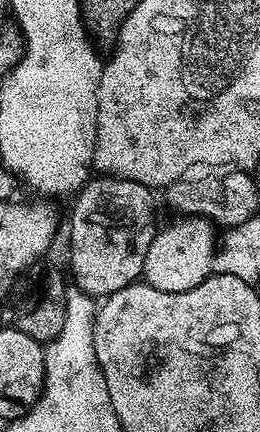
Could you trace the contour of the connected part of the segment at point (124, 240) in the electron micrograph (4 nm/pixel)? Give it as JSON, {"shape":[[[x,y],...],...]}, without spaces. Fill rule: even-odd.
{"shape":[[[105,175],[89,179],[75,193],[71,201],[72,229],[68,232],[68,260],[72,263],[72,276],[79,291],[93,298],[107,298],[141,279],[146,250],[150,250],[154,235],[152,196],[153,189],[138,182]]]}

